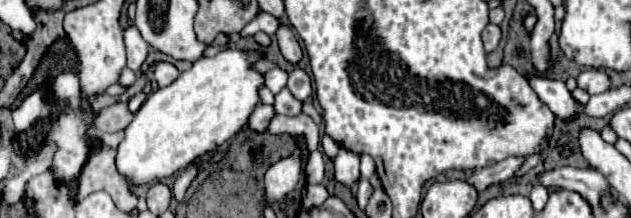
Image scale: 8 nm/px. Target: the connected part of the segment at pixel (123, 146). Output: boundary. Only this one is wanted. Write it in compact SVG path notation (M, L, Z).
M223 48L211 58L201 56L193 62L191 70L183 72L173 84L151 92L147 102L133 116L133 122L125 128L125 138L117 148L117 170L121 170L121 174L131 178L135 184L163 180L173 172L187 168L203 154L215 152L223 142L237 136L249 122L251 112L261 104L259 90L265 86L265 74L255 70L255 64L263 58L265 50Z

